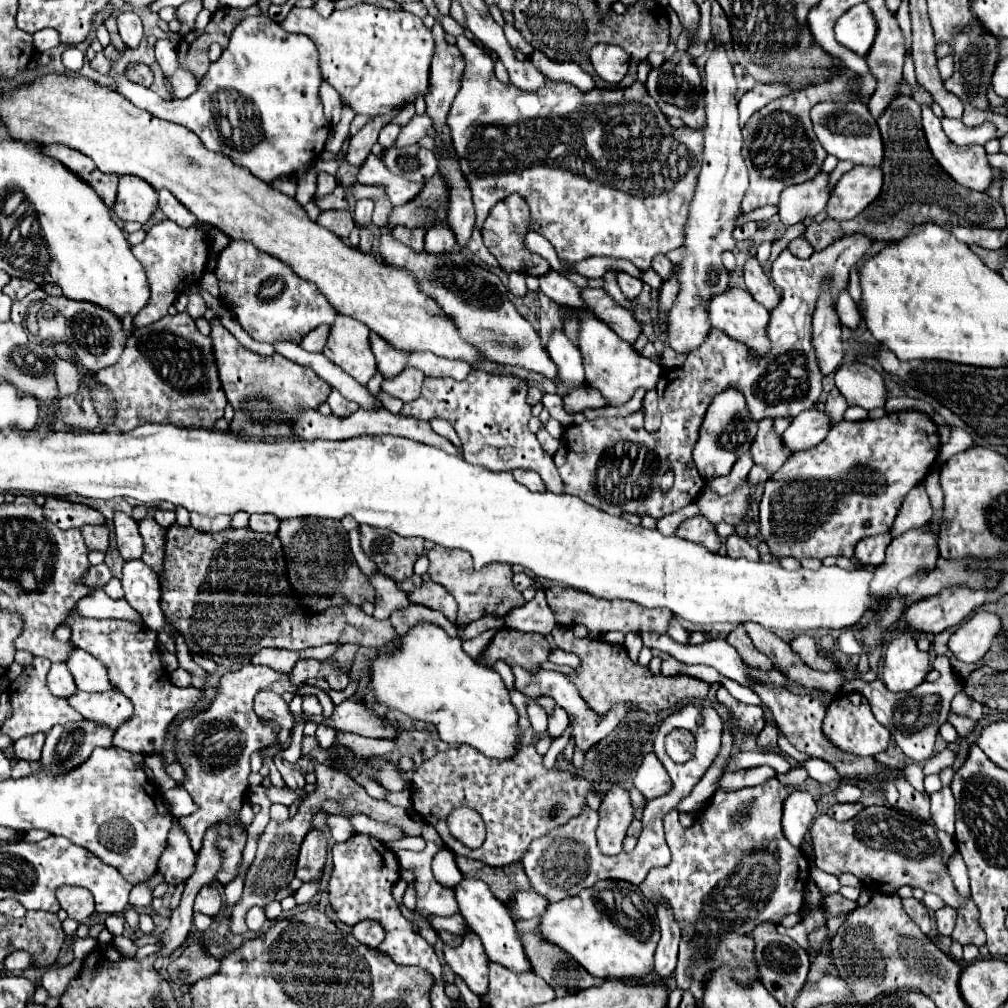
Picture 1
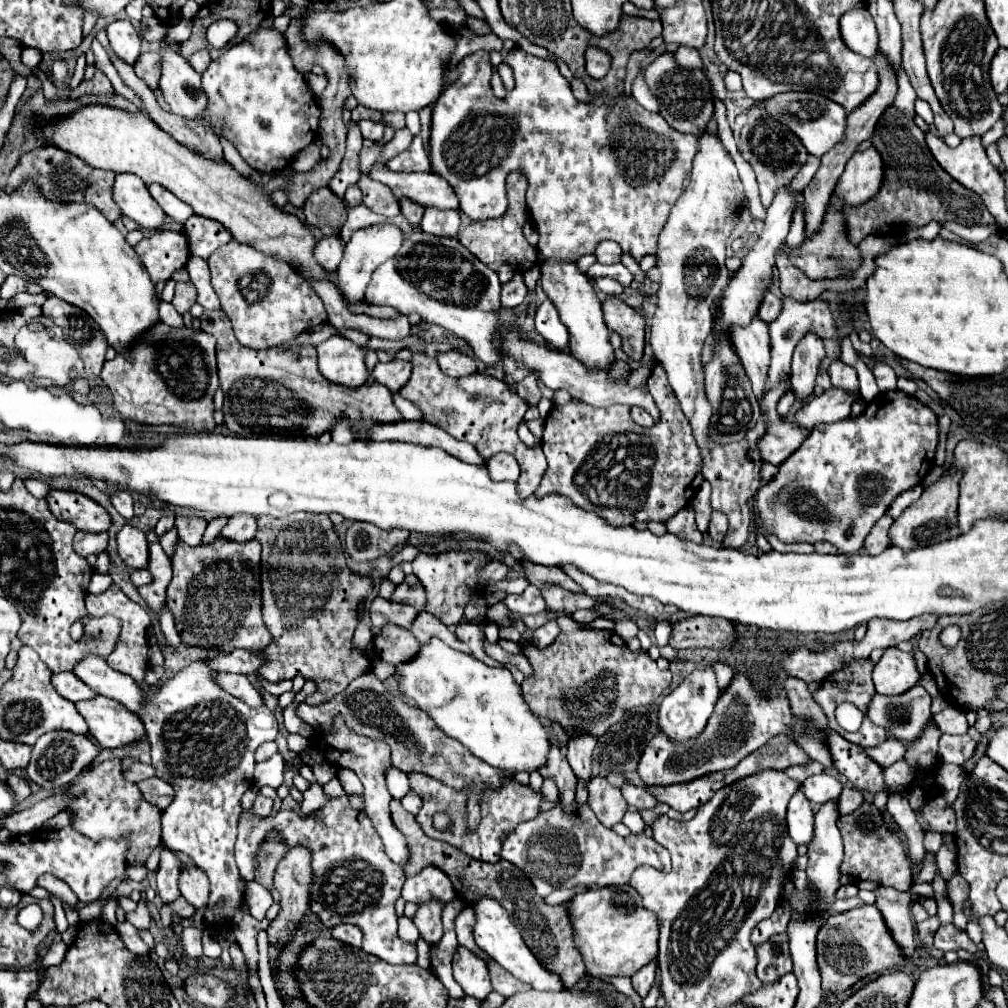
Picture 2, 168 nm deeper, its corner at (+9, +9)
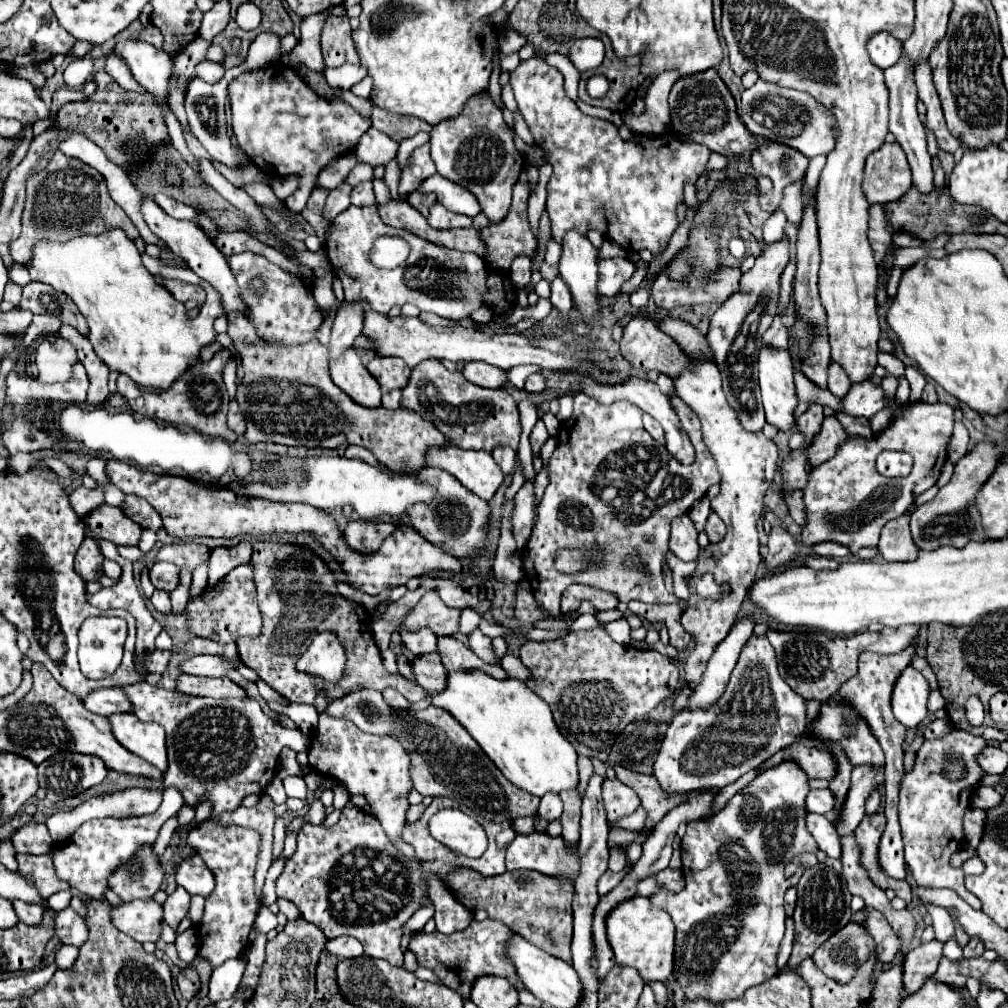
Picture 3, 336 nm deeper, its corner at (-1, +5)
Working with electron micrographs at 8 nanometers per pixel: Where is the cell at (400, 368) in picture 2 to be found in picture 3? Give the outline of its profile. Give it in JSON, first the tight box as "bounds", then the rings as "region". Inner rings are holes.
{"bounds":[366,357,412,393],"region":[[[396,357],[372,359],[366,367],[380,383],[382,393],[388,393],[392,389],[404,389],[404,385],[408,385],[408,377],[412,373],[412,369],[408,369],[406,361],[396,359]]]}

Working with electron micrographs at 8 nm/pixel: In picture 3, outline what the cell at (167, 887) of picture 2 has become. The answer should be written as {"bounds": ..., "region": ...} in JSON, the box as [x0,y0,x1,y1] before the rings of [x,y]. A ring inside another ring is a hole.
{"bounds":[164,887,190,929],"region":[[[176,887],[176,891],[172,895],[168,895],[168,899],[164,903],[164,921],[172,929],[176,929],[178,923],[186,917],[188,907],[190,907],[190,895],[184,893],[184,889]]]}

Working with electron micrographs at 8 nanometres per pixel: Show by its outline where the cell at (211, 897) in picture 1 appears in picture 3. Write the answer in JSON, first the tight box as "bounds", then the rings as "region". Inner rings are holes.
{"bounds":[176,855,214,897],"region":[[[192,855],[184,859],[176,869],[176,883],[184,887],[190,895],[208,897],[214,889],[214,875],[204,865],[200,855]]]}

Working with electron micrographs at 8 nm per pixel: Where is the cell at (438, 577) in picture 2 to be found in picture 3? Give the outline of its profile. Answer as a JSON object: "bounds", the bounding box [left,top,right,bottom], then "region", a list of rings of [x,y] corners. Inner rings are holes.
{"bounds":[402,589,460,635],"region":[[[430,589],[408,613],[402,625],[410,631],[428,627],[436,635],[454,635],[460,629],[460,611],[446,607],[444,601],[438,597],[438,591]]]}

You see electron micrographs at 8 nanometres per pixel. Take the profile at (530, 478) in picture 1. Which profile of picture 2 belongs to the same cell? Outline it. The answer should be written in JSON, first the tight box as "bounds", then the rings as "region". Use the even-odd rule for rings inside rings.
{"bounds":[486,453,520,481],"region":[[[496,453],[494,457],[488,459],[486,467],[492,481],[516,481],[520,473],[518,461],[508,453]]]}

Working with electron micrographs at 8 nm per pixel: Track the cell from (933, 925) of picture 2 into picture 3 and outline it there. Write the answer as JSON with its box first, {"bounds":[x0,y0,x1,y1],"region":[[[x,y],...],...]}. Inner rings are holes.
{"bounds":[904,939,942,995],"region":[[[938,939],[922,943],[914,951],[906,953],[906,957],[904,957],[904,989],[906,989],[906,995],[916,993],[922,987],[922,983],[936,973],[940,955],[942,955],[942,943]]]}

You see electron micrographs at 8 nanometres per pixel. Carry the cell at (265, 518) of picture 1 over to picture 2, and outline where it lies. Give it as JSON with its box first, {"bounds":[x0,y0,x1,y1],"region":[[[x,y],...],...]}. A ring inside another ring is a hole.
{"bounds":[218,513,256,543],"region":[[[246,513],[238,517],[230,517],[224,529],[218,533],[220,539],[226,541],[236,541],[236,543],[246,543],[252,539],[256,533],[256,517],[246,517]]]}

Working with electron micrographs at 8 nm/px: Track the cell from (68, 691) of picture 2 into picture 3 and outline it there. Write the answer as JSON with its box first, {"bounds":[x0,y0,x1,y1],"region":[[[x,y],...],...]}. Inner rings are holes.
{"bounds":[84,689,130,715],"region":[[[94,689],[84,697],[84,707],[96,715],[112,715],[112,713],[126,713],[130,711],[130,703],[120,689]]]}

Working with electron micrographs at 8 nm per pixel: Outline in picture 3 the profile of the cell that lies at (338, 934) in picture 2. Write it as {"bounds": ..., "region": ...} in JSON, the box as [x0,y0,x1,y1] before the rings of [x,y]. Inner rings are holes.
{"bounds":[326,937,364,959],"region":[[[336,937],[336,939],[330,939],[326,943],[326,951],[338,955],[340,959],[352,959],[352,957],[360,957],[364,953],[360,941],[356,941],[354,937]]]}

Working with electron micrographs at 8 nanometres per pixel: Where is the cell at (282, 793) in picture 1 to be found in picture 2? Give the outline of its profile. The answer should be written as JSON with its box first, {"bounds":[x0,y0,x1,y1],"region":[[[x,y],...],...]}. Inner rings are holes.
{"bounds":[302,785,328,813],"region":[[[310,785],[304,791],[304,801],[302,801],[302,811],[304,813],[312,813],[316,809],[320,809],[324,805],[324,801],[328,801],[328,797],[322,791],[322,785]]]}

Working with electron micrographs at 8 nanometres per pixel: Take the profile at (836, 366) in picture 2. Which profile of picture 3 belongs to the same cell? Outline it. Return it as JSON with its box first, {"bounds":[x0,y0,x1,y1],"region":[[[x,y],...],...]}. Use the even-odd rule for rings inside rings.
{"bounds":[828,363,852,397],"region":[[[830,363],[830,367],[828,367],[828,389],[836,397],[844,397],[844,393],[848,393],[850,387],[852,387],[852,381],[848,381],[848,375],[844,373],[844,369],[840,369],[840,365],[836,365],[836,363]]]}

